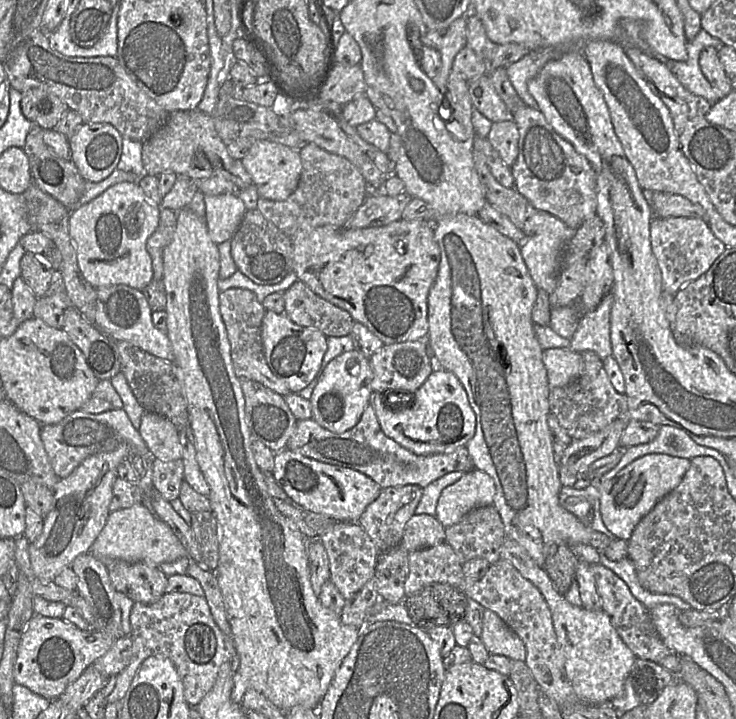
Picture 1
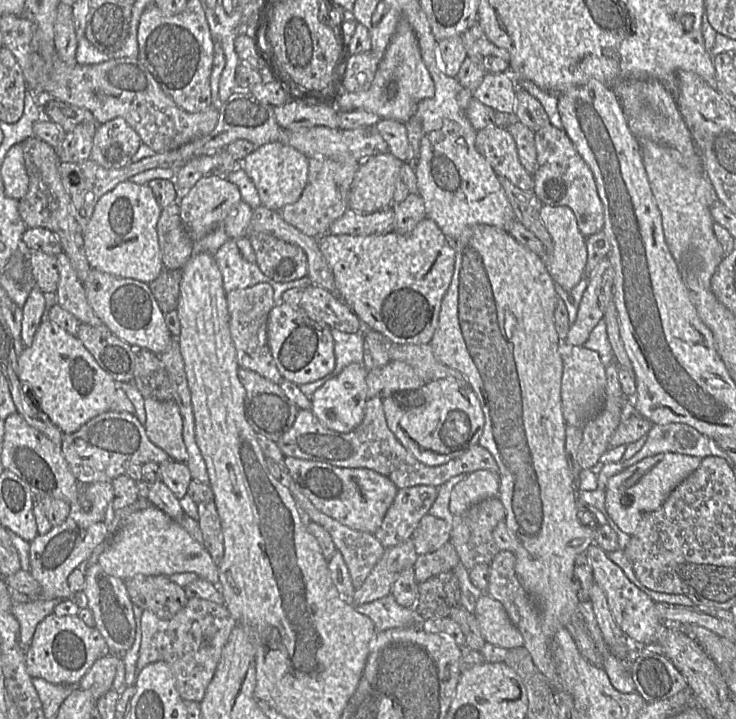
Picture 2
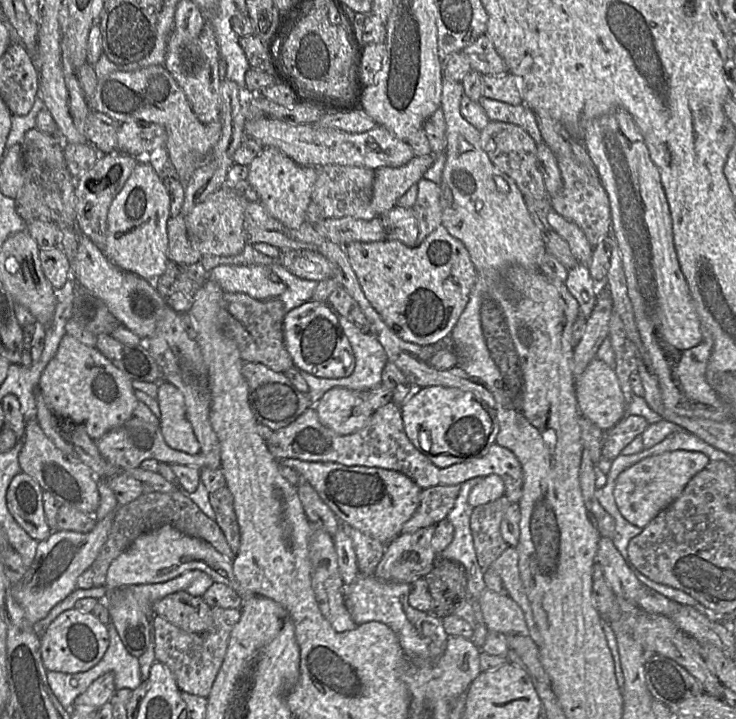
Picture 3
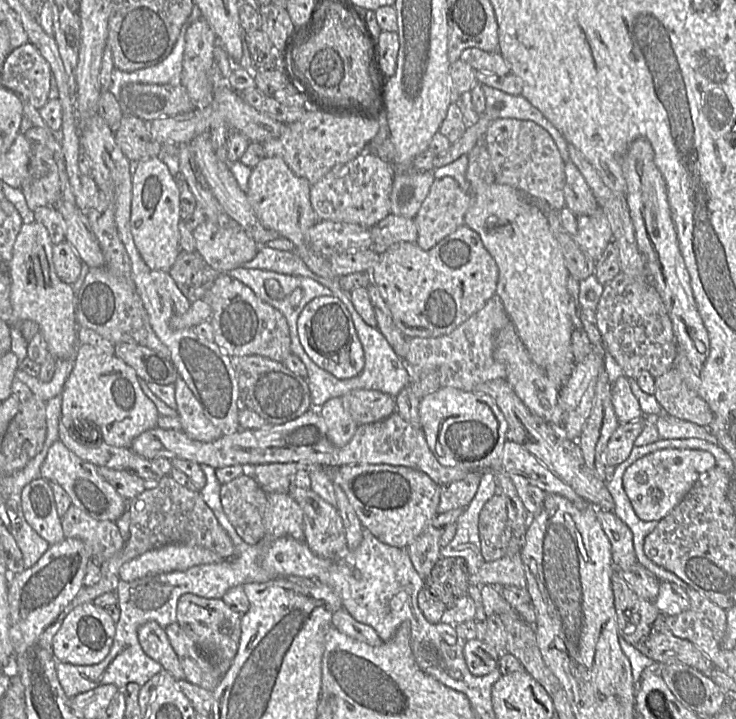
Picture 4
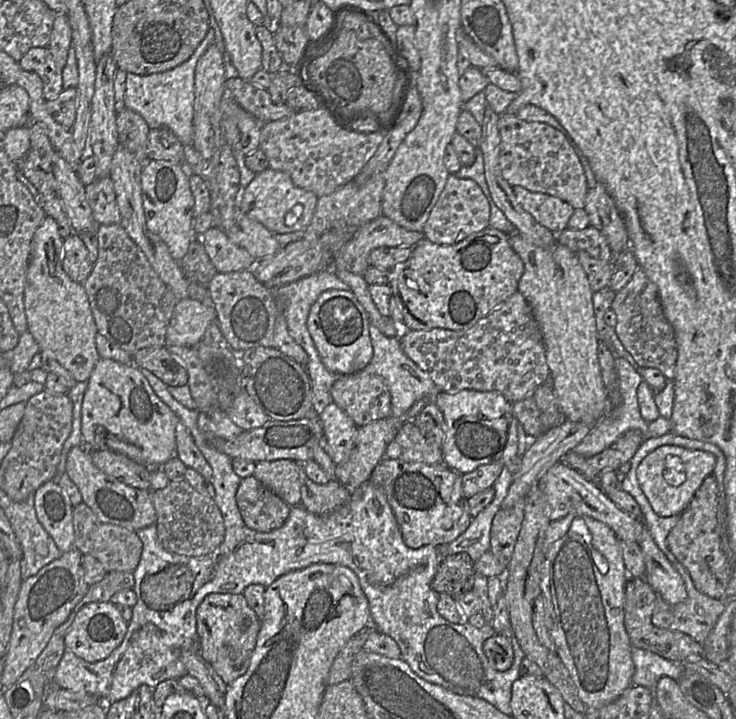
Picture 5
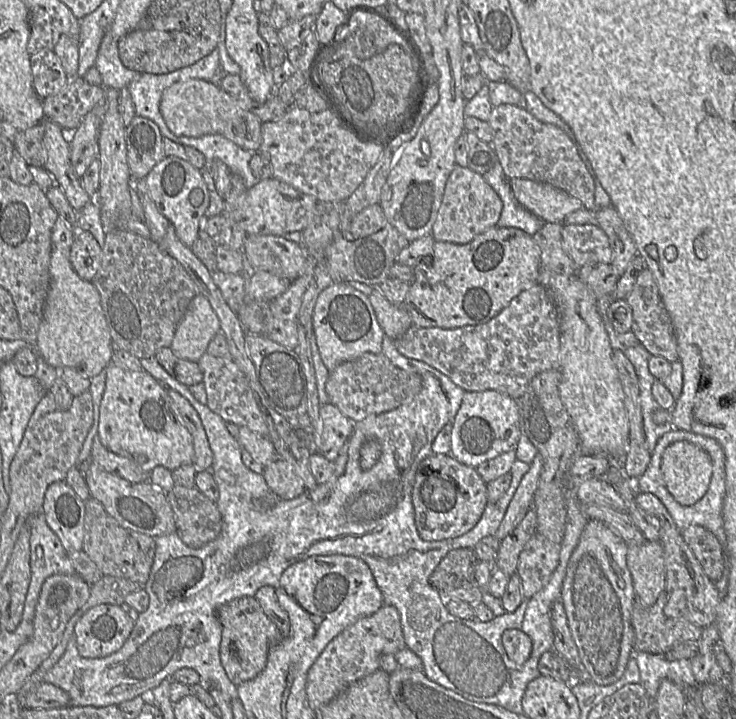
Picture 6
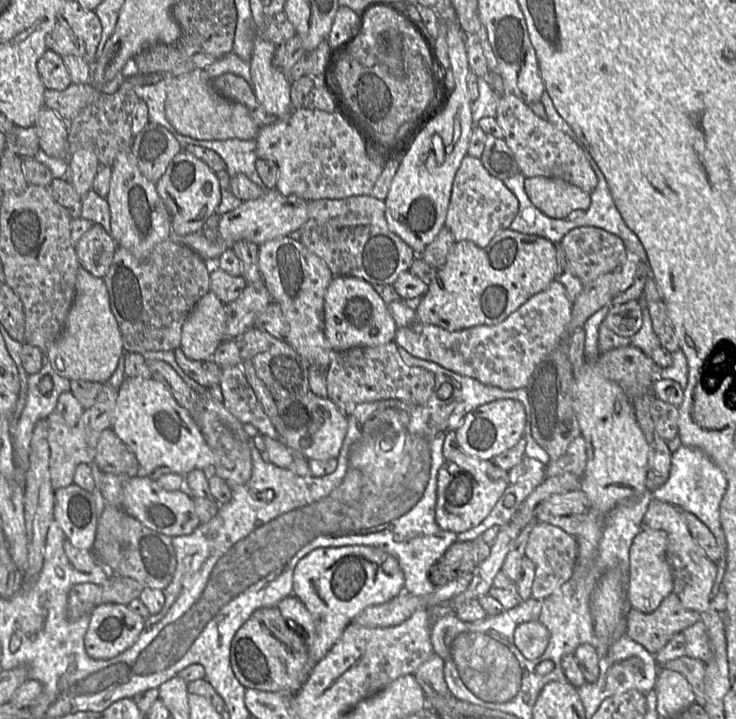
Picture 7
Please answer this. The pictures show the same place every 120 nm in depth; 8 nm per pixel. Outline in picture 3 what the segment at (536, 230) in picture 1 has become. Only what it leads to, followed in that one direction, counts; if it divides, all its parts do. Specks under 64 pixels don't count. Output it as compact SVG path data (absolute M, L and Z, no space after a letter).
M554 209L549 211L547 221L552 229L567 241L579 264L587 265L592 257L593 247L583 230Z

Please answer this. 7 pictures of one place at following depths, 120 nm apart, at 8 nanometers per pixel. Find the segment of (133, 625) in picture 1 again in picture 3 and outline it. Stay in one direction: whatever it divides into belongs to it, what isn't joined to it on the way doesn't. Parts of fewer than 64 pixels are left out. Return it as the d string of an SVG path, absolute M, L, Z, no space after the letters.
M213 607L212 616L212 627L199 634L186 632L161 616L151 617L156 661L170 669L180 691L205 698L209 696L223 663L231 631L241 617L241 609Z

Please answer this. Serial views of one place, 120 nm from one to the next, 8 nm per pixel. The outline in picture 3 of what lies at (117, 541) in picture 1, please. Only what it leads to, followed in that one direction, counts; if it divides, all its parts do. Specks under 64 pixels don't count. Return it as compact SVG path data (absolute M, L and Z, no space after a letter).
M163 525L139 536L109 566L106 587L118 589L128 586L166 582L186 571L200 570L214 582L224 584L239 593L232 563L209 543L188 536L170 525Z

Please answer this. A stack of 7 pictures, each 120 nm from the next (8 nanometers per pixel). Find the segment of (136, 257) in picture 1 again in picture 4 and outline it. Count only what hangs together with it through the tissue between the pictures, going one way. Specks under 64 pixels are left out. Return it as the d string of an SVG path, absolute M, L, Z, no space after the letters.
M159 158L134 163L132 177L131 232L145 263L153 270L169 272L180 248L180 192L174 176Z

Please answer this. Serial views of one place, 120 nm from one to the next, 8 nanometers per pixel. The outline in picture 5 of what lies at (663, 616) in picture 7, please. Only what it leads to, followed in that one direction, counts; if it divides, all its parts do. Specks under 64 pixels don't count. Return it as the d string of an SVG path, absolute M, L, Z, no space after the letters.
M630 578L625 587L625 629L631 645L651 651L659 656L676 662L685 663L688 659L704 657L704 646L691 636L677 631L656 627L652 615L658 599L657 593L644 578Z

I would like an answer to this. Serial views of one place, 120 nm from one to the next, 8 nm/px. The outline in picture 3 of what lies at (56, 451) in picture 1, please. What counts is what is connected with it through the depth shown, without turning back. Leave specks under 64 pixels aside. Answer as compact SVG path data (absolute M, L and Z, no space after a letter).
M133 416L121 426L108 431L96 440L96 446L102 455L111 464L120 467L123 471L137 468L147 459L155 459L167 464L179 464L202 470L207 467L206 457L200 452L194 455L172 449L165 442L159 425L149 424Z

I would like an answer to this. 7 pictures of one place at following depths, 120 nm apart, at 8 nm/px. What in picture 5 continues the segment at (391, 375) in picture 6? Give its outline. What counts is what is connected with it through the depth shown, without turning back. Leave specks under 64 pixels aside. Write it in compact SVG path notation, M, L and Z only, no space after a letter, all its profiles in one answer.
M360 370L340 375L332 385L333 403L340 407L359 428L384 419L391 413L391 395L382 377Z

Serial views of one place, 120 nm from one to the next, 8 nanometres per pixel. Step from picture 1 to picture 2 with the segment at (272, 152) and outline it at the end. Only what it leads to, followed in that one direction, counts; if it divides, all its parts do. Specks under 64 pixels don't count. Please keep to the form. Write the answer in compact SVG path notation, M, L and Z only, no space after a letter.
M270 142L256 147L242 160L241 166L255 185L262 204L279 211L300 198L308 180L309 158L288 144Z

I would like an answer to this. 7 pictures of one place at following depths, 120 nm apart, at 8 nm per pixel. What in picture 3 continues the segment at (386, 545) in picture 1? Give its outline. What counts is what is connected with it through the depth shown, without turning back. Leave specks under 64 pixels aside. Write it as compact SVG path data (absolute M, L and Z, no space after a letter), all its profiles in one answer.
M437 485L422 489L419 506L402 527L401 533L412 533L446 519L458 497L460 485Z

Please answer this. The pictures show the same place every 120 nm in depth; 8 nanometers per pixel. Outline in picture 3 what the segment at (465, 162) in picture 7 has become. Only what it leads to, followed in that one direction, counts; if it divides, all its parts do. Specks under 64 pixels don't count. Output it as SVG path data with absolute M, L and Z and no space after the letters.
M424 178L417 182L417 198L413 206L418 225L416 246L433 232L442 221L442 187Z

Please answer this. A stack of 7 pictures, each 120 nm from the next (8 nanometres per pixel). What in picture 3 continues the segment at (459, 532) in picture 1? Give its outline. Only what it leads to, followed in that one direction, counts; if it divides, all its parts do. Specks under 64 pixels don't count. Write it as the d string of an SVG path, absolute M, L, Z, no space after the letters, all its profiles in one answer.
M502 496L494 501L473 508L470 528L477 561L487 569L507 548L500 532L500 524L510 501Z

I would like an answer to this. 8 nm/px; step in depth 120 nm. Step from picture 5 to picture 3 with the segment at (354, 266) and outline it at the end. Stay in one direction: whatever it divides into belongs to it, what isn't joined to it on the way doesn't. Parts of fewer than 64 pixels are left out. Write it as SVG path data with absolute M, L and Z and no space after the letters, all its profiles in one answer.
M395 205L385 215L377 216L377 217L382 217L382 219L383 219L383 227L384 227L384 231L385 231L386 240L397 240L408 247L416 246L416 240L418 238L419 232L418 232L417 220L416 220L413 208L404 208L404 207Z

